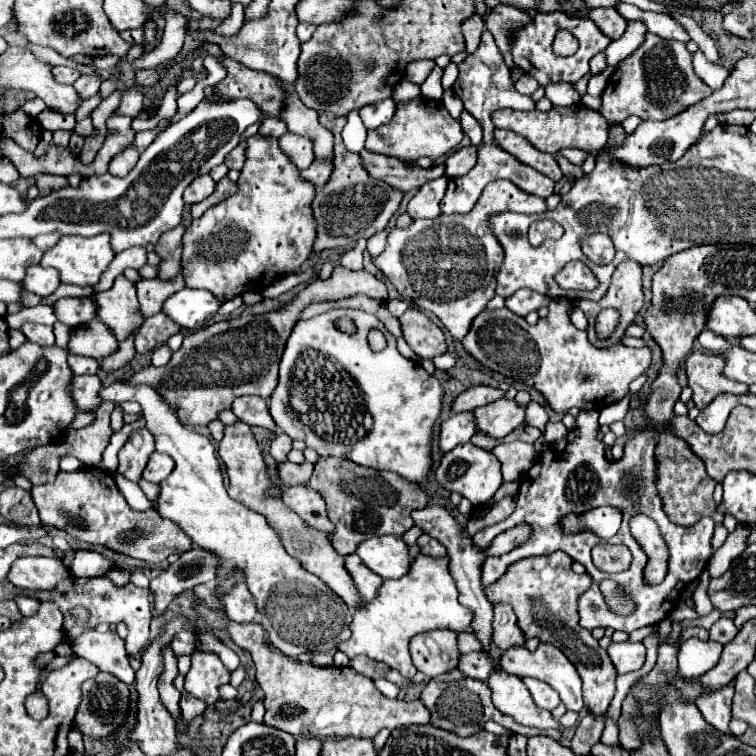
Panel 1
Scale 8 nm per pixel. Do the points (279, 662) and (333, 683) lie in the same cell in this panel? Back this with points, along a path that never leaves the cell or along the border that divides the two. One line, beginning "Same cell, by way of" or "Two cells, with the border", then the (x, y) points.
Same cell, by way of (304, 678)

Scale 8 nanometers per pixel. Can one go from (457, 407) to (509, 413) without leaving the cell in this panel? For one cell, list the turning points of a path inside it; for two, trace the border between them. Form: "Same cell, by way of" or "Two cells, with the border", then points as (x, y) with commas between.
Two cells, with the border (473, 412), (477, 407), (482, 407), (483, 405), (488, 405), (489, 403), (493, 403), (493, 401), (497, 401), (497, 399), (504, 398)

